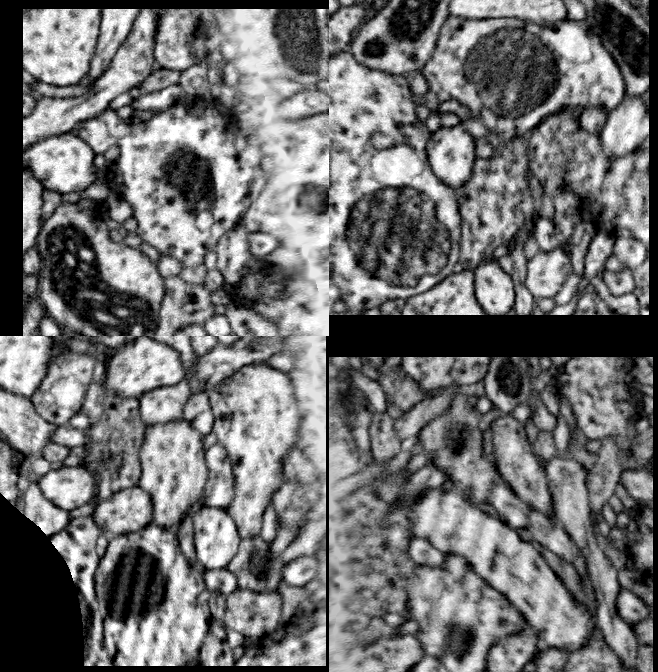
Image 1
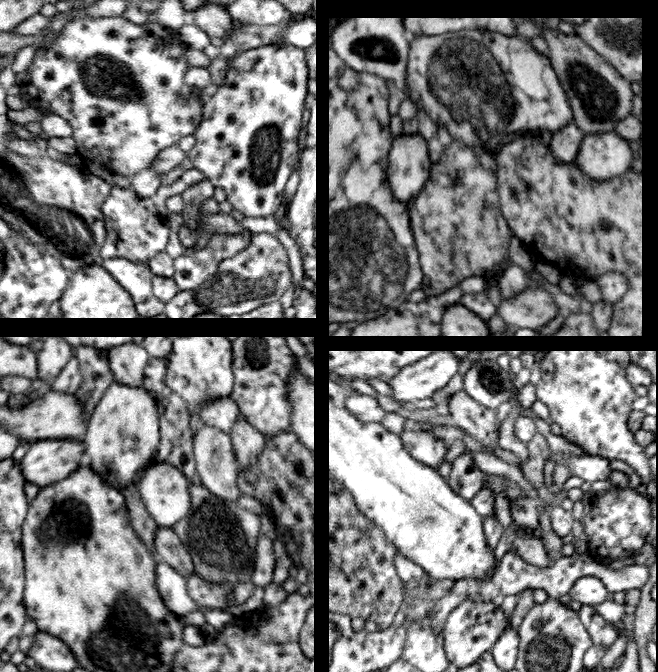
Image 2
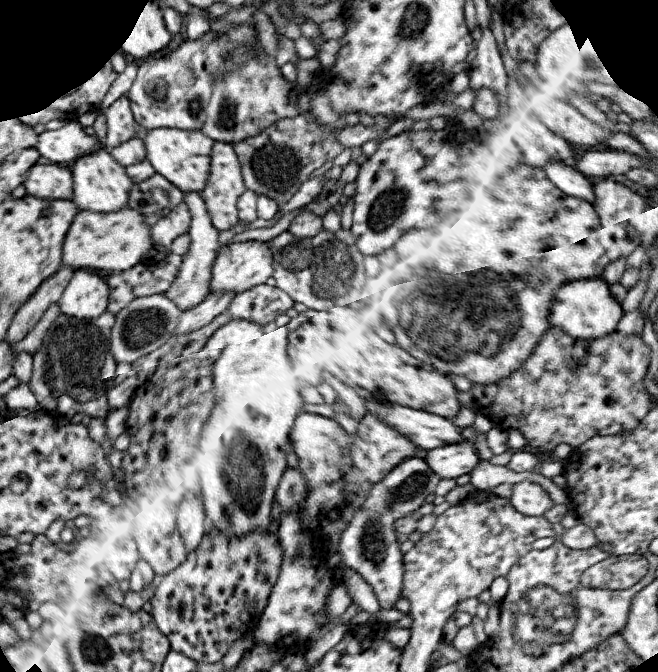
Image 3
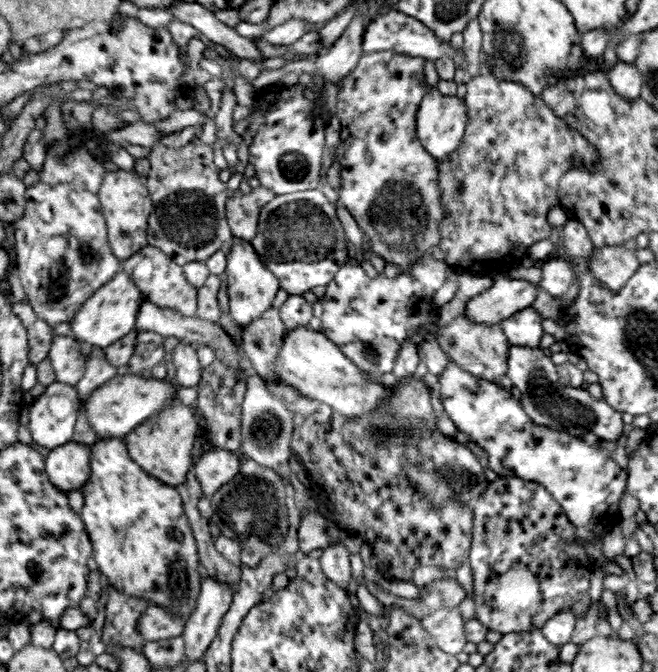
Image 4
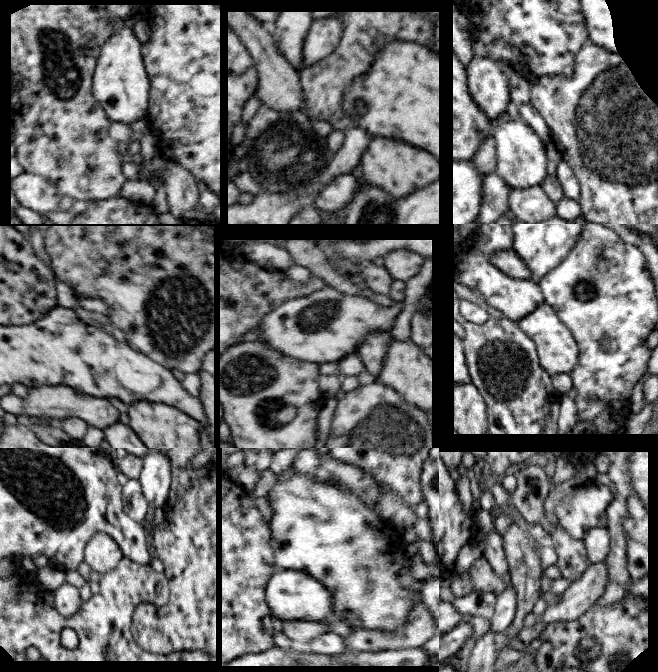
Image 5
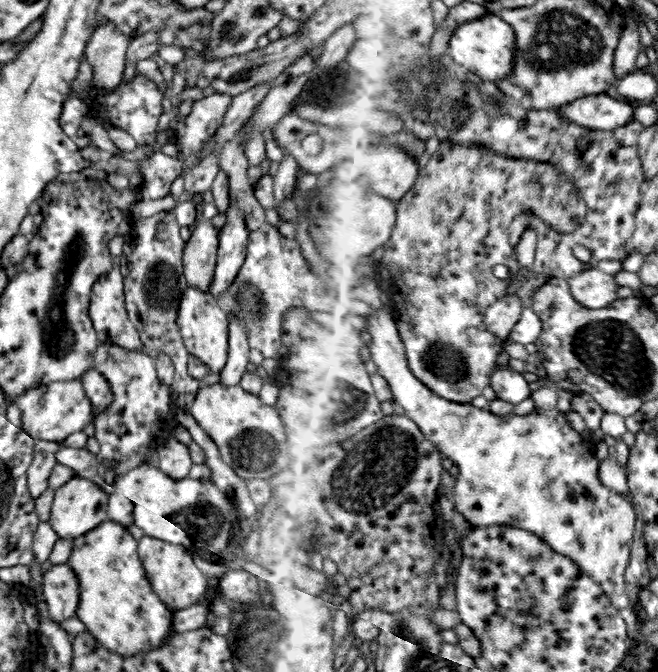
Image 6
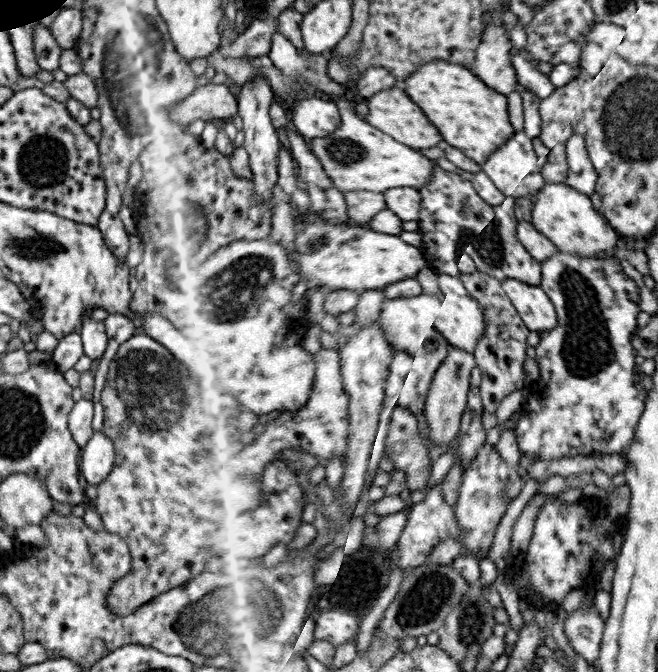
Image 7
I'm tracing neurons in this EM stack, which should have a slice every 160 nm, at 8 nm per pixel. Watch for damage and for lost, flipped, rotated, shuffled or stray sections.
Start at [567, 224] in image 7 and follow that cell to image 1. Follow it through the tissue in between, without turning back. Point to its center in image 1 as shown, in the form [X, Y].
[139, 367]

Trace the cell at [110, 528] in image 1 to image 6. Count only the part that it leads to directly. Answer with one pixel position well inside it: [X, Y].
[61, 589]

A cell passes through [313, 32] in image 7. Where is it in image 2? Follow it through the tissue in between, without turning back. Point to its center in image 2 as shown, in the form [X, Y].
[50, 654]

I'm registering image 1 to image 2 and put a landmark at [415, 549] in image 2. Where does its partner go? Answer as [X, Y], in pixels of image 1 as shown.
[449, 553]

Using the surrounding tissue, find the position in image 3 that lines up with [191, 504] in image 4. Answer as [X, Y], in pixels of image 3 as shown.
[47, 295]

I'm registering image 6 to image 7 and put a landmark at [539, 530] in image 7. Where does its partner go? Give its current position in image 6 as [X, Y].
[147, 115]

